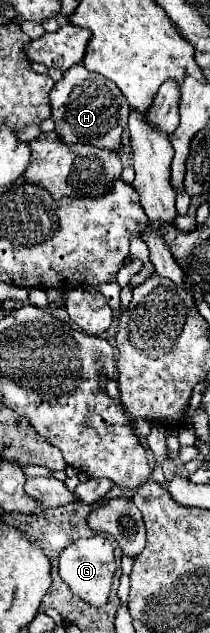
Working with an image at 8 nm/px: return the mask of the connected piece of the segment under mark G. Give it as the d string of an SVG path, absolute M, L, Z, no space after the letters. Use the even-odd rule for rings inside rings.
M96 535L94 539L78 539L60 553L60 561L58 561L60 579L74 591L74 595L78 595L82 601L86 601L92 607L102 607L108 601L114 571L116 571L114 547L102 535Z

